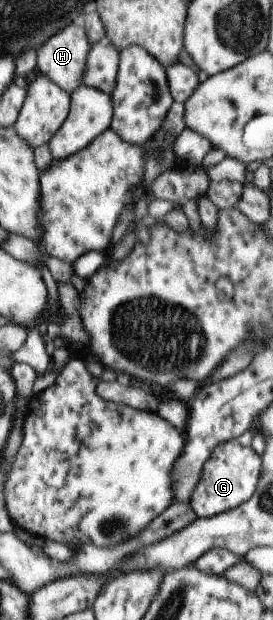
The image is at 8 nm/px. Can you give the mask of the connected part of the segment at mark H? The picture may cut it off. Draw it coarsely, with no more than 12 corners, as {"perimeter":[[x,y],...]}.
{"perimeter":[[69,24],[36,49],[36,69],[70,94],[89,45]]}

